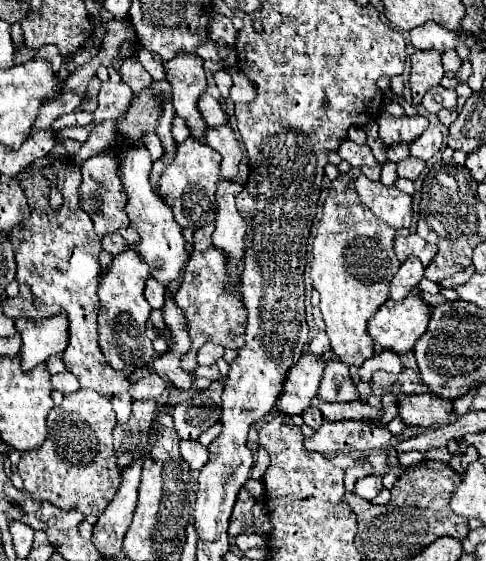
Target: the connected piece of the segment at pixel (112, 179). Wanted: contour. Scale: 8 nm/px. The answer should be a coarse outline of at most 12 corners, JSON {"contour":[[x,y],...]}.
{"contour":[[118,154],[82,164],[80,206],[100,238],[130,224]]}

